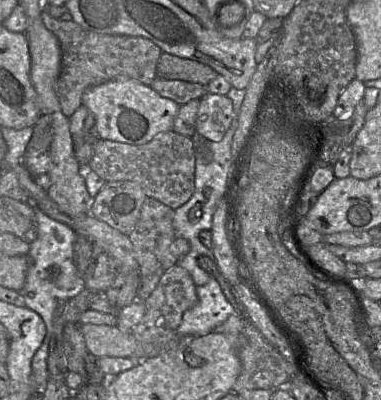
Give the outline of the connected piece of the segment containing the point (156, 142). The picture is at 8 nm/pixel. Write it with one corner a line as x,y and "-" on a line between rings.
170,130
139,145
99,138
85,169
94,171
105,181
134,181
140,184
146,196
175,210
185,204
195,191
195,161
193,139

